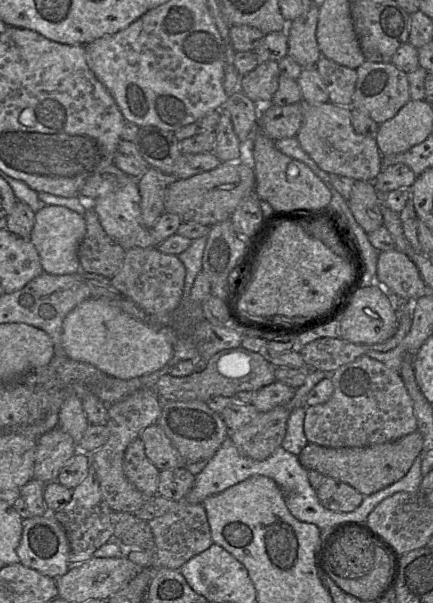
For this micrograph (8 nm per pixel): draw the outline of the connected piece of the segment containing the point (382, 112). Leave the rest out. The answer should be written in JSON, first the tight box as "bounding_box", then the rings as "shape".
{"bounding_box":[350,60,411,124],"shape":[[[366,60],[356,72],[357,82],[350,108],[365,112],[377,124],[393,118],[411,100],[407,73],[392,62],[376,63]]]}

